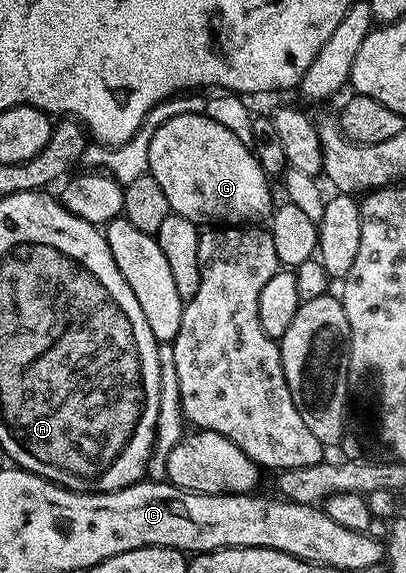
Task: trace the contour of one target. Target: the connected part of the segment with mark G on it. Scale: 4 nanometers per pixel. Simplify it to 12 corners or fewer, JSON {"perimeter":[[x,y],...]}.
{"perimeter":[[206,113],[155,128],[147,169],[196,225],[272,214],[250,146]]}

